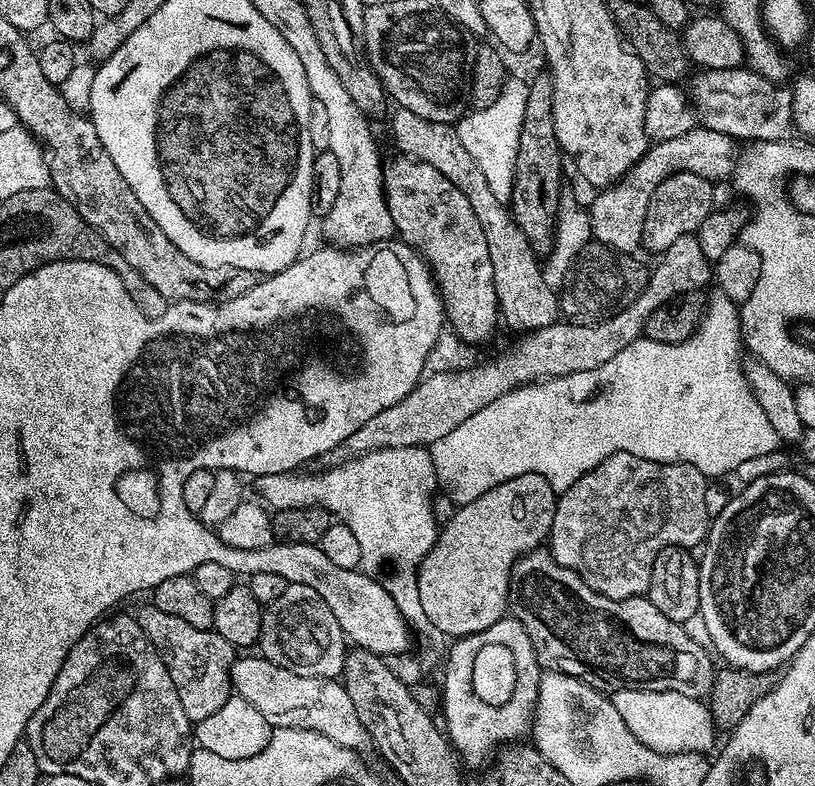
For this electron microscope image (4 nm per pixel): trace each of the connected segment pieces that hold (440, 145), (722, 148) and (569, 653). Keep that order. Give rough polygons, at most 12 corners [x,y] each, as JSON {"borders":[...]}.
{"borders":[[[397,107],[403,155],[466,194],[486,246],[503,323],[557,323],[560,301],[538,253],[455,127]],[[703,126],[655,141],[587,205],[592,240],[635,253],[675,172],[727,181],[737,141]],[[520,557],[508,612],[549,672],[712,690],[713,657],[644,596]]]}

